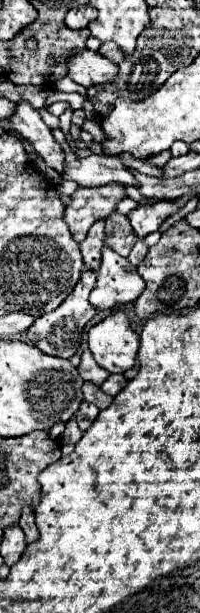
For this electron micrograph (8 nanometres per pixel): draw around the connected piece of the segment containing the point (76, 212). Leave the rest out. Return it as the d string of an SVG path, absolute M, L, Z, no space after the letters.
M104 185L104 187L78 187L70 195L70 203L64 211L64 221L70 227L74 241L82 243L86 239L88 229L96 219L106 219L120 199L124 199L124 185Z

